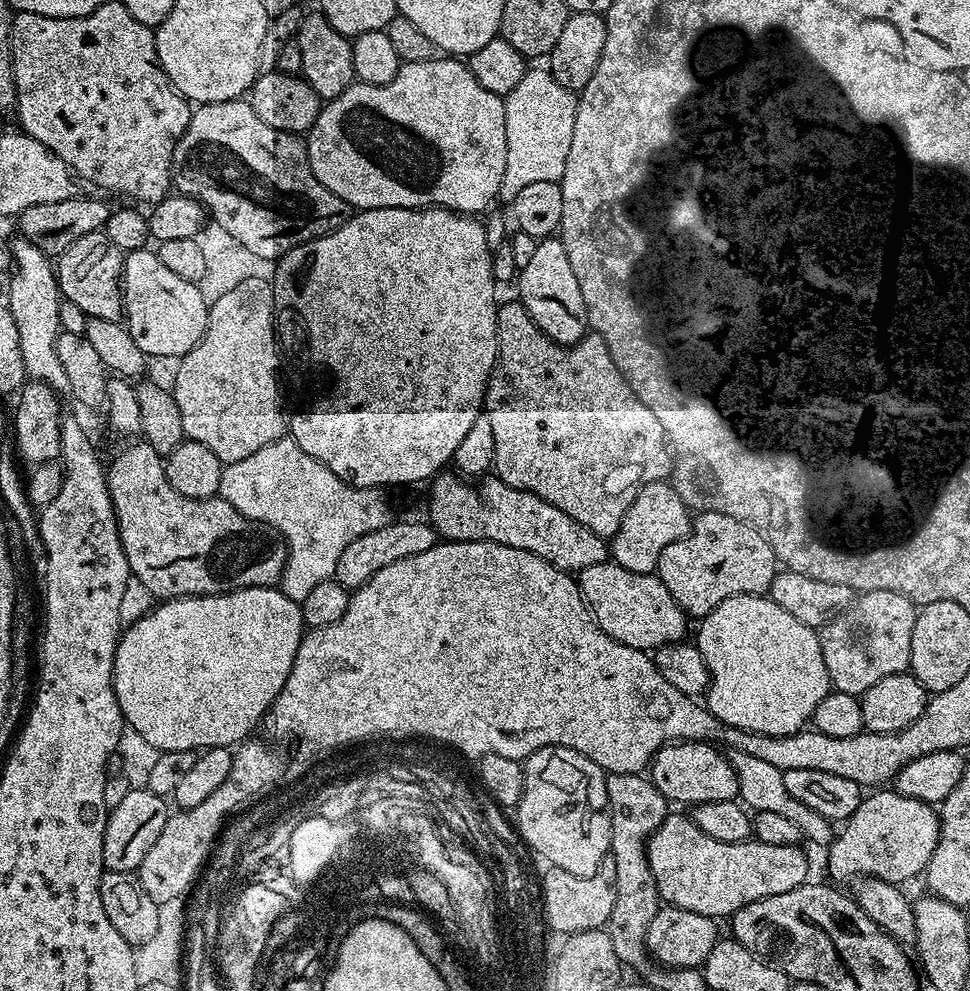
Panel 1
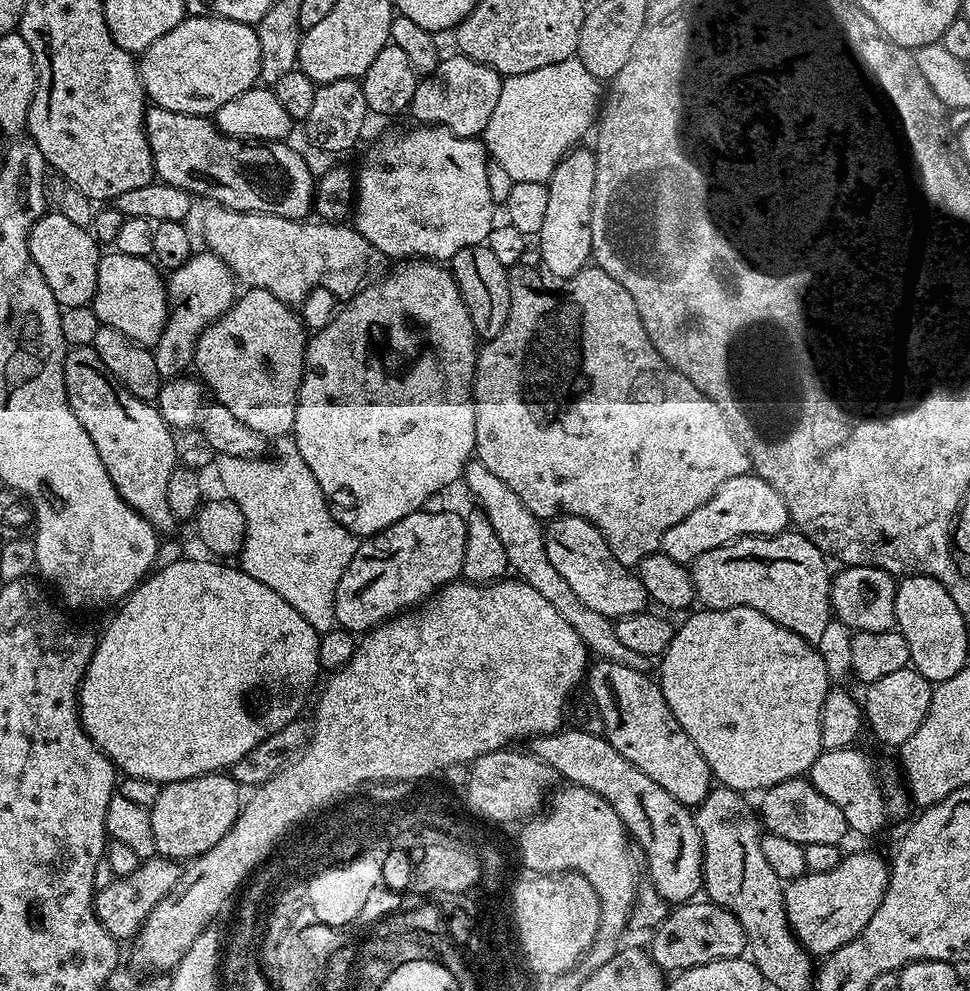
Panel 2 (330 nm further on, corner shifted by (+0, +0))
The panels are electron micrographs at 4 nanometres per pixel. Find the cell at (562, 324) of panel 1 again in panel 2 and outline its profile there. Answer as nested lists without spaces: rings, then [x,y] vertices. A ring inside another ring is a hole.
[[[577,146],[567,152],[558,162],[552,177],[546,182],[550,199],[538,243],[540,243],[540,256],[548,267],[547,275],[557,281],[578,274],[592,260],[592,207],[596,153],[591,147],[584,147]]]

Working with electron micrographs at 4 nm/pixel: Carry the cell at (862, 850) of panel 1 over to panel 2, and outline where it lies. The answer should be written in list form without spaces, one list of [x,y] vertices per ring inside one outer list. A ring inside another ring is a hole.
[[[852,852],[849,856],[847,853],[841,858],[838,866],[834,866],[834,870],[826,870],[826,874],[814,874],[807,871],[797,880],[787,881],[784,890],[784,905],[788,915],[788,924],[801,946],[812,953],[813,957],[827,958],[831,952],[855,938],[867,926],[870,918],[874,918],[874,910],[878,910],[888,889],[889,871],[889,861],[883,860],[878,853]]]

